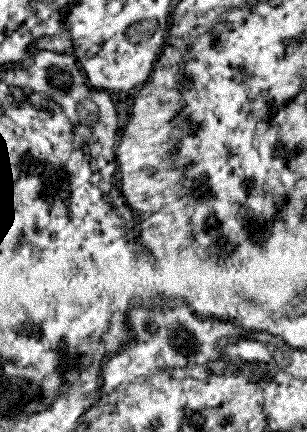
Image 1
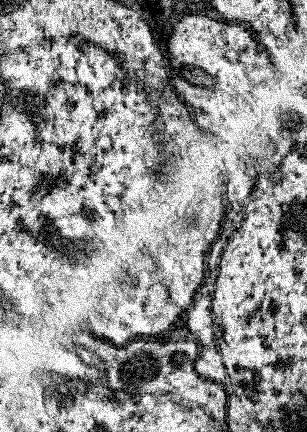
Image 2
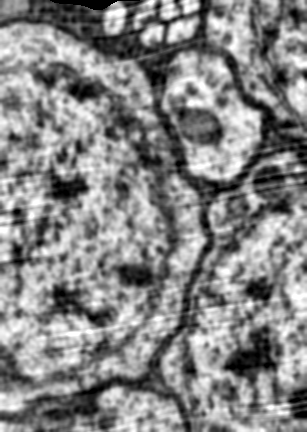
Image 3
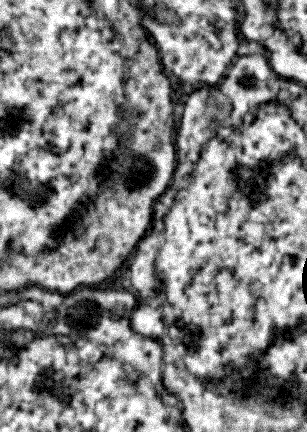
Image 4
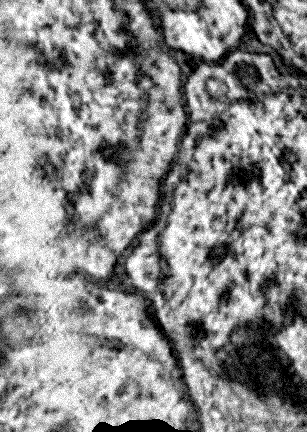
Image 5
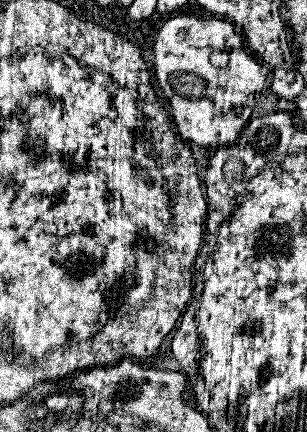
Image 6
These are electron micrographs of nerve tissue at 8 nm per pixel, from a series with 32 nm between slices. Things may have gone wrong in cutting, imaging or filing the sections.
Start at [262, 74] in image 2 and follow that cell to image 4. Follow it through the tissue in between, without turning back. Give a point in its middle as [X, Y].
[191, 11]

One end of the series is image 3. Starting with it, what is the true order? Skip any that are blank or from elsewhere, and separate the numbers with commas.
3, 5, 6, 1, 2, 4

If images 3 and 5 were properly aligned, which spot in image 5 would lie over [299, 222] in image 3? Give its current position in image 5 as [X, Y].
[276, 119]

